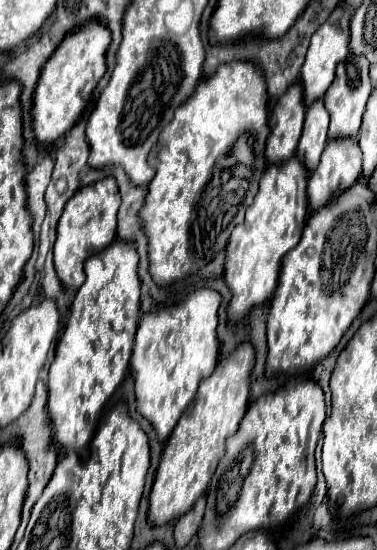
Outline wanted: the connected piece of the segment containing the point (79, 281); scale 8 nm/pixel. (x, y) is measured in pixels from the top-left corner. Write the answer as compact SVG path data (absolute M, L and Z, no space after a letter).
M112 176L80 188L64 206L64 212L58 222L58 238L54 244L54 266L60 282L68 290L78 290L84 284L84 260L104 246L110 246L116 240L116 212L120 208L118 184Z

